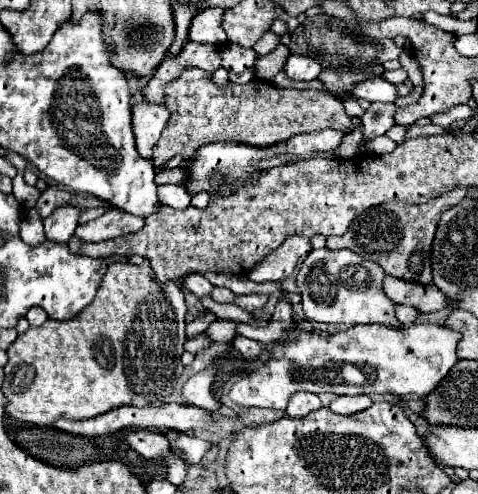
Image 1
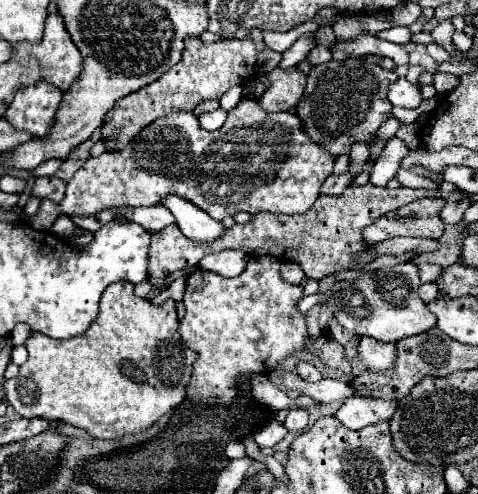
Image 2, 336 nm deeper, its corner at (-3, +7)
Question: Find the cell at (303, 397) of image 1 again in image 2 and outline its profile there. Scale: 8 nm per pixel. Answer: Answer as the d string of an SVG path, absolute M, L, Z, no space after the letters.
M292 409L284 421L288 431L304 431L308 427L308 411L306 409Z

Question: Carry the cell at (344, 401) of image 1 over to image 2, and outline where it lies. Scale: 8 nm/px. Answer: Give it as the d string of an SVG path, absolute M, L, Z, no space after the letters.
M350 397L342 403L336 413L336 419L352 431L364 429L366 425L374 425L380 421L390 421L396 411L396 401L384 399L364 399L364 397Z

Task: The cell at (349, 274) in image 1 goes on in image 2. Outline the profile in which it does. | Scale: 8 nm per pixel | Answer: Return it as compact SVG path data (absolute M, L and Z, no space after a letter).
M402 263L386 271L370 273L358 281L338 281L328 289L330 311L338 323L356 333L358 337L372 337L376 341L394 343L404 337L424 333L436 325L436 315L428 311L426 303L418 295L420 277L414 263Z

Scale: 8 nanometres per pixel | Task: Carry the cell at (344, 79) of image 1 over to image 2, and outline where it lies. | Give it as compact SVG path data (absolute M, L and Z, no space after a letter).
M364 59L316 65L308 75L304 97L296 105L296 115L300 117L308 137L332 157L350 155L354 143L370 143L380 125L390 117L392 103L386 93L396 79L398 75L394 71L382 69L380 65L368 65Z

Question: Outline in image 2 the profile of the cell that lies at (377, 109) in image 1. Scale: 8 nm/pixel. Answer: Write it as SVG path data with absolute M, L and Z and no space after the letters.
M344 173L342 177L336 177L336 175L330 175L324 185L322 185L322 193L330 193L330 195L340 195L348 185L350 185L352 177L350 173Z

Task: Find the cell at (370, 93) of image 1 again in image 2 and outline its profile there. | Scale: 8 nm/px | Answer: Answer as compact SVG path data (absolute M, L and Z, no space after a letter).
M400 77L396 83L392 83L388 91L388 99L394 107L406 107L406 109L418 109L422 103L420 89L408 83L404 77Z

